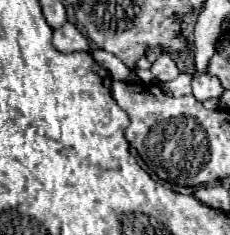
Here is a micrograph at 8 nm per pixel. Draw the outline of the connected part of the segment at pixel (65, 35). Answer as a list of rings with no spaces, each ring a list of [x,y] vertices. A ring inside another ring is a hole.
[[[64,23],[60,29],[54,29],[54,47],[62,53],[74,53],[74,51],[90,51],[88,39],[76,29],[74,23]]]

